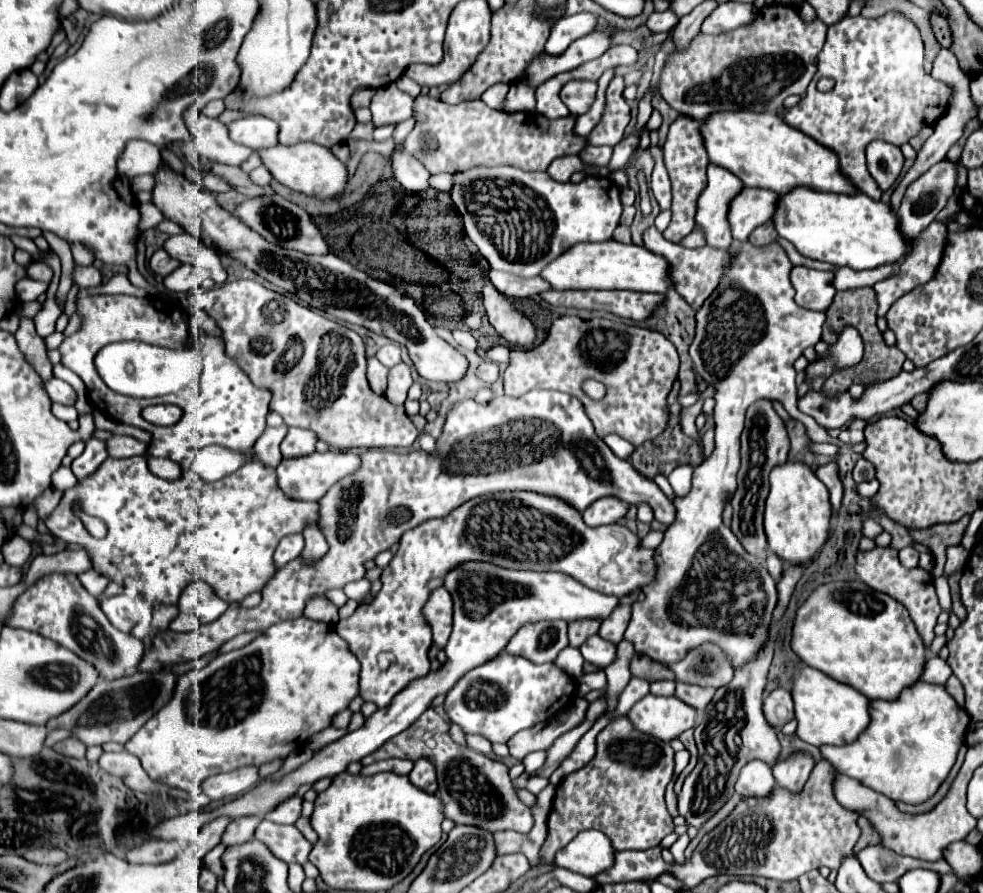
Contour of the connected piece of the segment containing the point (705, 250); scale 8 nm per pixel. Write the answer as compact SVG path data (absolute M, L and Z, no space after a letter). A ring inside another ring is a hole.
M649 228L643 234L645 240L645 248L649 248L655 254L661 254L665 260L669 260L669 274L673 274L673 288L677 290L677 294L681 294L685 298L685 302L693 308L699 310L701 304L709 298L709 294L717 288L721 272L723 272L723 262L729 260L729 252L727 250L715 250L709 246L697 248L697 250L687 250L681 248L673 242L667 242L663 238L661 232L657 232L657 228Z

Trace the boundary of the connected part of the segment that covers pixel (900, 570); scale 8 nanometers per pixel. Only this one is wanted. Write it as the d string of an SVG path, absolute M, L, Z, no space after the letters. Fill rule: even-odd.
M875 546L873 550L867 550L867 552L859 550L857 562L855 562L855 572L869 588L883 592L883 594L889 594L891 598L895 598L897 602L901 602L907 608L907 612L911 614L911 620L917 626L917 632L921 634L921 638L925 642L925 648L929 648L935 638L933 628L937 624L937 616L941 614L941 606L939 606L939 600L935 594L931 574L925 572L923 568L911 568L911 570L903 568L897 558L897 550L891 546L887 546L887 548Z

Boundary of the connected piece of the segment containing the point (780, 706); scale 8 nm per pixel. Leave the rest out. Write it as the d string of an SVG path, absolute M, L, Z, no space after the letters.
M777 688L763 698L763 714L769 726L781 730L783 724L793 720L793 700L789 690Z

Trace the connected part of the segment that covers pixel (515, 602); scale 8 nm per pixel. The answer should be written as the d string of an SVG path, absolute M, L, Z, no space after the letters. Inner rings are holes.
M463 562L461 566L455 566L453 570L449 570L449 574L445 574L443 586L449 590L453 598L453 632L445 646L447 662L439 672L431 672L429 676L411 682L405 690L401 690L401 694L397 694L397 698L393 698L393 702L387 708L377 710L371 718L367 718L359 730L349 732L343 738L323 746L313 754L309 762L285 774L281 780L257 784L249 792L237 796L235 800L211 812L189 812L183 816L169 818L161 822L161 826L153 828L151 836L187 844L193 832L199 832L205 824L209 824L215 818L227 816L235 820L243 816L265 816L269 810L275 810L285 798L295 796L301 786L313 786L321 778L335 778L337 774L345 772L351 762L359 762L361 758L369 756L373 750L383 746L387 740L401 734L429 708L435 696L447 694L463 674L495 658L523 624L539 620L573 622L581 618L607 618L619 604L619 598L591 590L581 582L577 582L573 576L561 572L505 570L501 566L493 566L491 562Z

